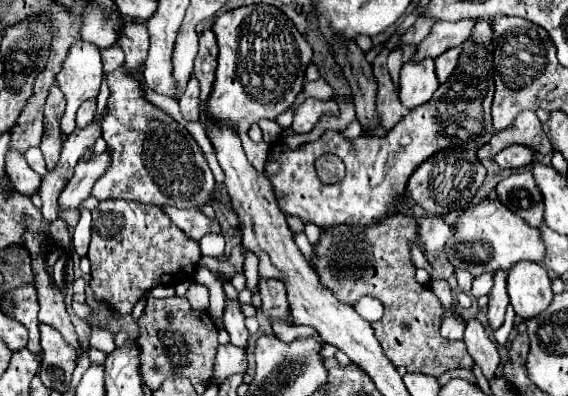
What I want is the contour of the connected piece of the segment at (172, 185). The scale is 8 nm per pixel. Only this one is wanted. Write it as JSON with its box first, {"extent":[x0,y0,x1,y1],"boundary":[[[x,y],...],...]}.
{"extent":[93,66,215,208],"boundary":[[[121,66],[107,74],[109,80],[109,98],[107,108],[103,116],[103,138],[111,150],[111,164],[107,172],[95,182],[93,196],[99,200],[109,198],[123,198],[143,204],[159,204],[159,206],[175,206],[175,208],[199,208],[205,202],[211,202],[211,196],[215,192],[215,180],[207,166],[207,160],[195,142],[195,138],[169,114],[165,114],[161,108],[153,106],[143,92],[143,68],[139,68],[135,74],[127,70],[127,66]]]}

